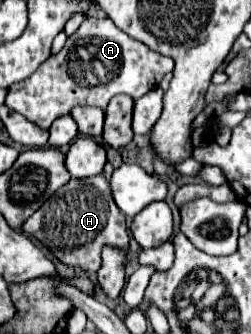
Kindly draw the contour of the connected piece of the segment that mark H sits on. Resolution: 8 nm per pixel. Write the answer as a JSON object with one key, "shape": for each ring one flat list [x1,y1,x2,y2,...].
{"shape":[[104,175,70,179,50,199,46,199,32,217,22,223,22,231,36,237,64,265,80,267,86,273,96,273,100,269,104,245,114,245,120,251,130,249,126,217,114,203]]}

